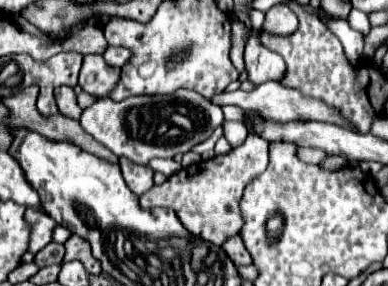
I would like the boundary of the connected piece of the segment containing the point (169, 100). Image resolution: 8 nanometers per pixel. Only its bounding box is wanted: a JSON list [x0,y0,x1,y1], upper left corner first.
[80,89,224,165]

